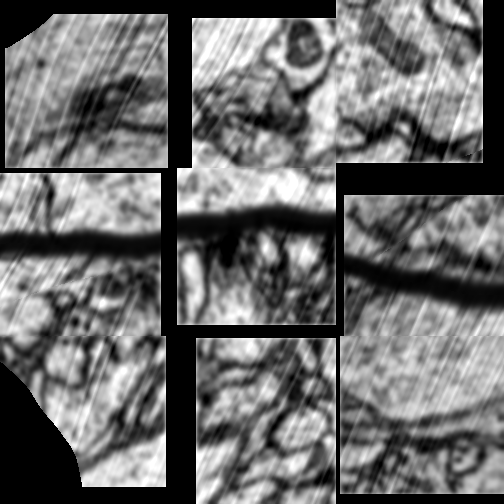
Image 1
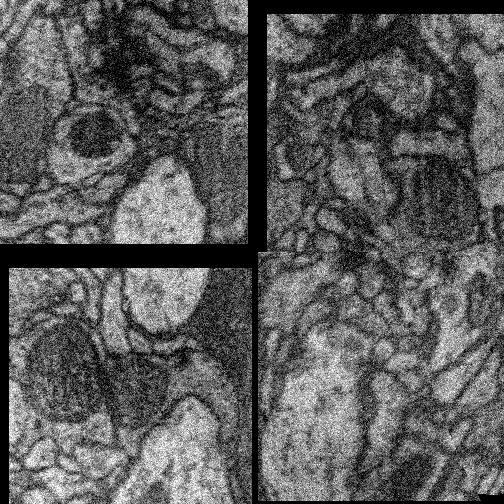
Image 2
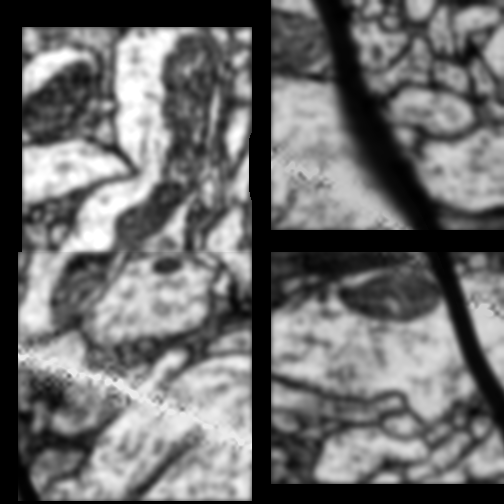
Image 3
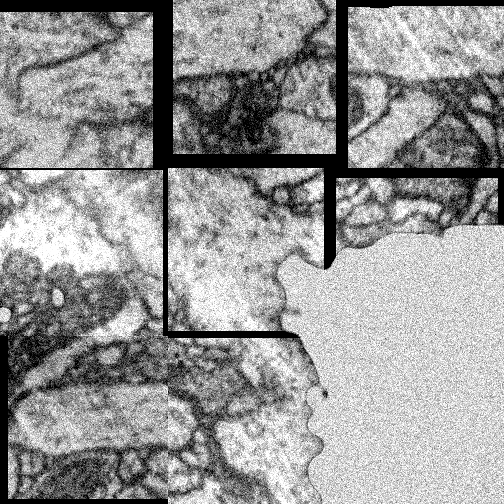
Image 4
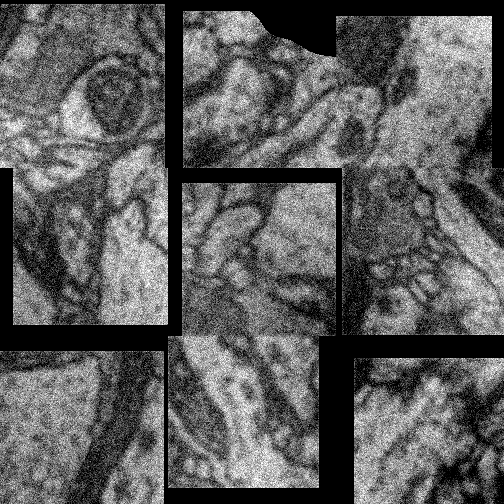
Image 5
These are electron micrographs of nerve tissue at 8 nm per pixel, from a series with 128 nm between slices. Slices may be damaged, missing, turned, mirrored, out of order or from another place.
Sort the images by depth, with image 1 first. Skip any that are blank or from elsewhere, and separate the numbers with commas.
1, 4, 3, 5, 2

